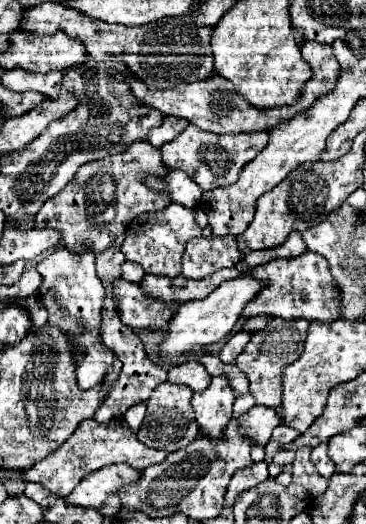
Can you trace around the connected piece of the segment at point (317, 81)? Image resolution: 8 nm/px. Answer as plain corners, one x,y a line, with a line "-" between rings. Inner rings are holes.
304,42
302,44
302,56
312,68
312,78
304,84
300,98
292,106
284,106
288,112
284,112
282,120
292,118
296,112
304,112
318,100
318,96
324,96
334,88
334,82
338,80
340,66
332,54
332,48
318,42
-
296,110
296,112
292,112

